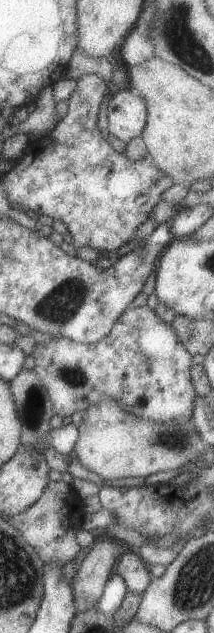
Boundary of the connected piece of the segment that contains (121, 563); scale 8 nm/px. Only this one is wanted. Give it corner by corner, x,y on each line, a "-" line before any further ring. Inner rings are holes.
127,552
116,560
114,570
121,575
125,586
134,593
143,594
152,576
140,557

